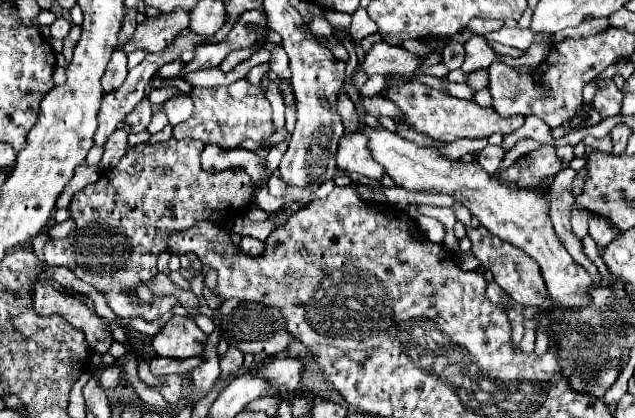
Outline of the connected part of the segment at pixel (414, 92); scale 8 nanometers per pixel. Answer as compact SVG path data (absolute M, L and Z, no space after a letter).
M420 82L392 86L386 90L386 98L390 98L398 106L398 110L402 114L402 122L406 126L410 126L416 132L426 134L438 142L454 142L458 138L482 138L482 136L490 136L494 132L512 134L524 124L522 116L502 118L502 116L494 114L492 108L480 108L472 100L460 100L460 98L448 96L448 94L438 92Z

